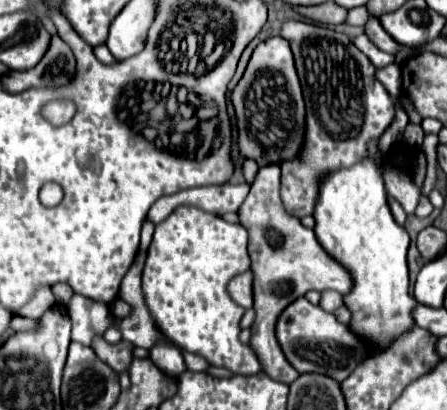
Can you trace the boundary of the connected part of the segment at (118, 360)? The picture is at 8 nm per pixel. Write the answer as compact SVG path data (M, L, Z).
M103 335L96 336L92 341L91 347L96 352L97 356L116 372L128 368L132 359L132 344L126 344L124 340L118 344L108 344Z

